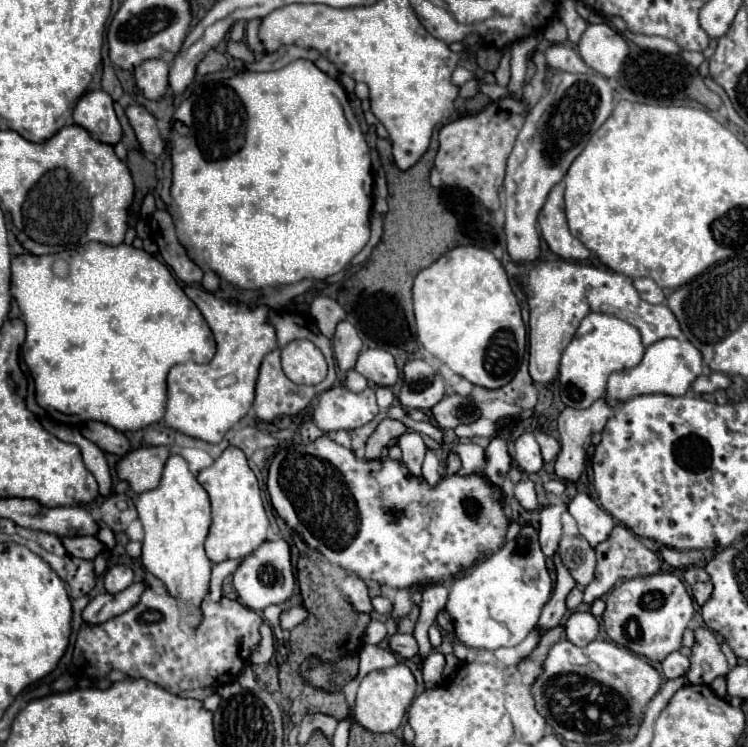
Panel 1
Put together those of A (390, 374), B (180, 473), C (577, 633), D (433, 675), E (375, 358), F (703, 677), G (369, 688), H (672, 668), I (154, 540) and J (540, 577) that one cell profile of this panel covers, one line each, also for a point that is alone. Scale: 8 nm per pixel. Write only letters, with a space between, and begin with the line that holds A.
A E
B I
C
D
F
G
H
J

